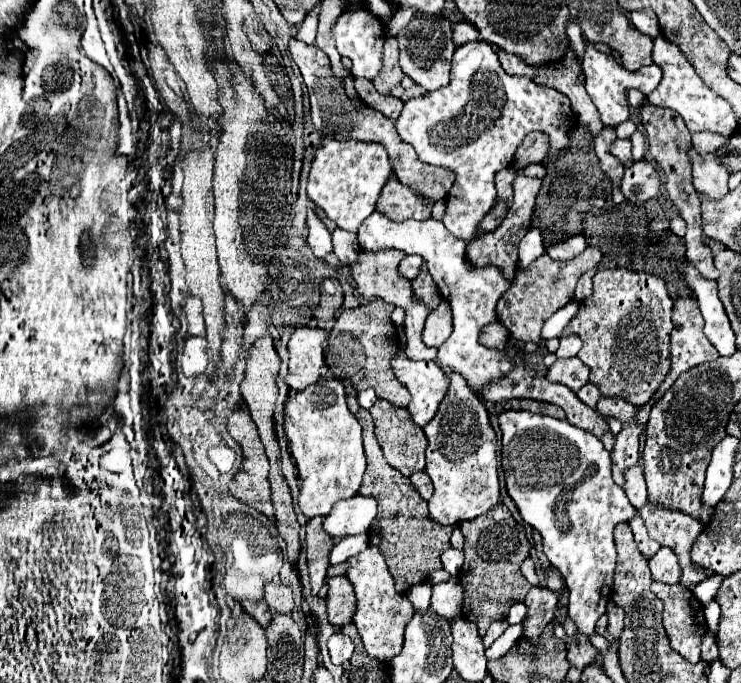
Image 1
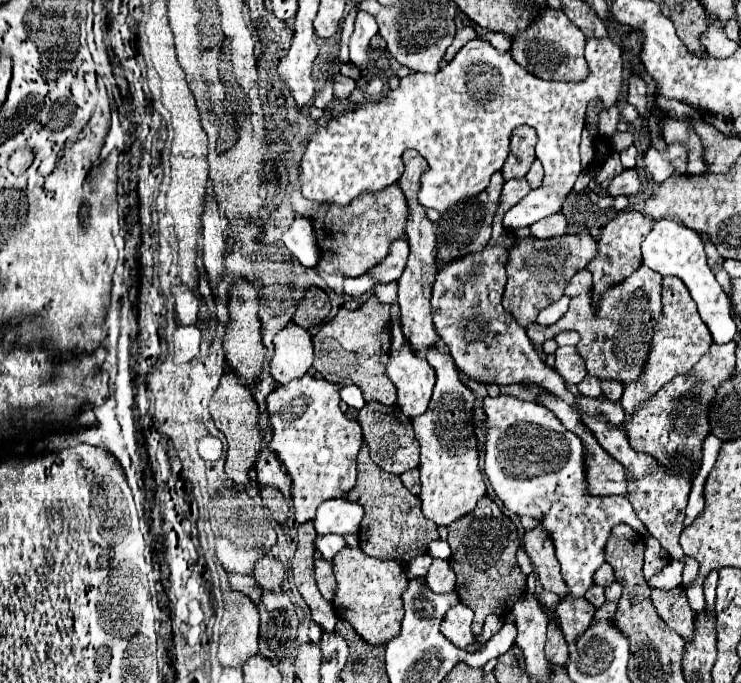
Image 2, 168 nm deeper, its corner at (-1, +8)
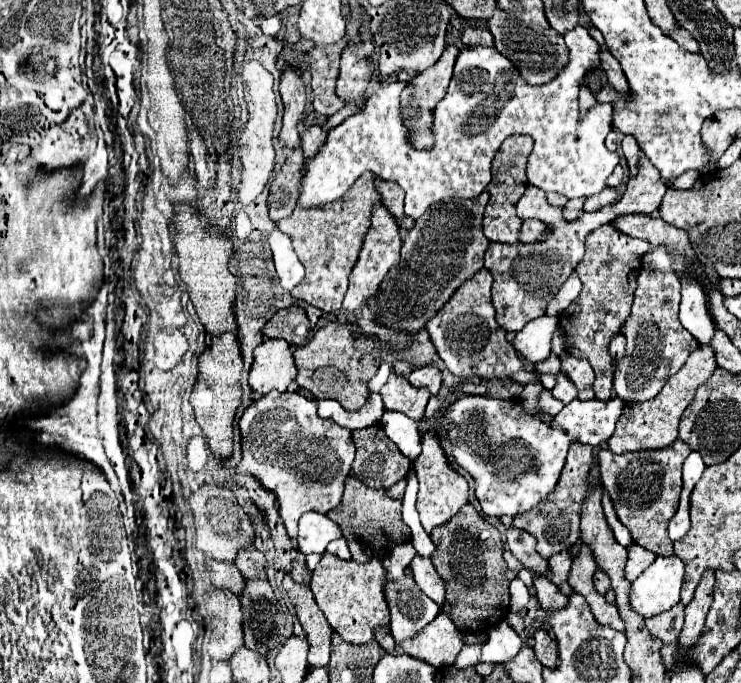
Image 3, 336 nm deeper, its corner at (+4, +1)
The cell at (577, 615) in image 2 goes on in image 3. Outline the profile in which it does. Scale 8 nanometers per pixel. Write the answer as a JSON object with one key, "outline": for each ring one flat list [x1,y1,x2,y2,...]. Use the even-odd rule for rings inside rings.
{"outline":[[533,576,533,584,537,588,537,600,543,610,555,614,555,610,561,610,563,606,567,606,567,596,561,594,561,590,553,586,549,578]]}

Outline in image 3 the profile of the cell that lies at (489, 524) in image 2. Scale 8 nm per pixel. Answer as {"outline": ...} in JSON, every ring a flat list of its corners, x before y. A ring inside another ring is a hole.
{"outline":[[465,504,455,518,431,532,431,540,437,548,431,560,447,586,447,596,441,610,451,616,455,626,463,634,477,634,503,622,511,600,509,582,517,574,507,570,499,530,489,524,471,504]]}

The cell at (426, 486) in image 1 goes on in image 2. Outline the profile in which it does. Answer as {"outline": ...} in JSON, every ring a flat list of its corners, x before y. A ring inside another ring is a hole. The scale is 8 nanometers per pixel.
{"outline":[[410,469,410,471,406,471,406,473,400,475,402,485,404,485,412,495,418,495,418,493,420,493,420,477,418,477,418,475,420,475,418,469]]}

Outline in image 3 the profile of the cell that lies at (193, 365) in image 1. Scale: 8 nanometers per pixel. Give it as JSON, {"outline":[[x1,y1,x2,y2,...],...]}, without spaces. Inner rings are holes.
{"outline":[[163,328,155,336,155,364,157,364,157,368,161,368,161,370,175,368,187,350,189,350,189,342,181,330]]}

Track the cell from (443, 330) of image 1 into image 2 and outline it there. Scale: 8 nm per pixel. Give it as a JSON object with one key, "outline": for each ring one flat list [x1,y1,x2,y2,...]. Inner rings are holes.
{"outline":[[440,347,424,353,424,359,436,371,436,385,428,405,428,411,412,419,416,439,420,443,420,503,424,517,436,525,450,525,462,515,470,513,478,499,486,495,486,483,478,467,478,447,472,427,472,407,476,403,474,393,458,379,458,371,450,355,444,355]]}

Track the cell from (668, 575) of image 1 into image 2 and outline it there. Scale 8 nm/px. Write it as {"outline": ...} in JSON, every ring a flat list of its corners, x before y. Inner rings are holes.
{"outline":[[648,537,644,543,644,577,650,579,654,575,654,571,660,571,668,561,670,555,660,547,660,543,654,537]]}

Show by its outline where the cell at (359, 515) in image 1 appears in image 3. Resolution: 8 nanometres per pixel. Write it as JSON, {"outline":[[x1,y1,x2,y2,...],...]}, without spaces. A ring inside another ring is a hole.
{"outline":[[307,512,299,520,299,550,303,554,323,554,327,544,335,538,341,538,343,530,325,514]]}

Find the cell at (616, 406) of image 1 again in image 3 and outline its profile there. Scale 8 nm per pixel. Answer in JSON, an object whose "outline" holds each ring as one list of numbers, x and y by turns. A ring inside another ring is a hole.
{"outline":[[607,222,587,236,587,252,583,256,583,262,579,262,579,266,575,268,575,274,583,282,583,290,579,298,571,302,559,322,567,334,567,352,575,358,585,358,595,370,593,392,597,400,607,402,611,398,615,368,607,346,611,336,621,330,619,326,623,326,631,312,633,292,637,288,635,274,639,272,641,258,649,248,649,242,643,242,641,238,631,238,615,230,613,222]]}

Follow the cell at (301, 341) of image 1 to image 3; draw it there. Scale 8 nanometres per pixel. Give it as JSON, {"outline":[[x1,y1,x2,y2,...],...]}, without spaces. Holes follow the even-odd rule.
{"outline":[[265,338,253,354,253,368,249,374,249,386,253,392,267,394,271,390,285,392,287,386,295,380,297,366,291,346,283,340]]}

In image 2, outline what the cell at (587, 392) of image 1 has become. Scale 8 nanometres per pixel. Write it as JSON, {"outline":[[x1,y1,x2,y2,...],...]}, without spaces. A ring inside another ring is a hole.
{"outline":[[586,375,580,383,578,383,578,391,586,397,600,397,602,395,602,389,600,389,600,379,592,377,592,375]]}

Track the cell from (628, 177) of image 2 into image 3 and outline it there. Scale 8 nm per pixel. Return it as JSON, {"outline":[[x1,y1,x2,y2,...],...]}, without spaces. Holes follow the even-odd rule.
{"outline":[[607,186,607,188,603,188,599,194,587,198,585,204,583,204,583,210,585,210,585,212,595,212,595,210,599,210,599,208,603,208,603,206,613,204,617,198,619,198,617,188,609,188,609,186]]}

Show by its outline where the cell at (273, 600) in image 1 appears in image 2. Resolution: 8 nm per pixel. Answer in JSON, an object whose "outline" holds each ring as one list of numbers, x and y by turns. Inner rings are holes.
{"outline":[[266,553,264,557,260,557,254,565,254,577,264,591,280,591,284,573,286,573,286,567,272,553]]}

